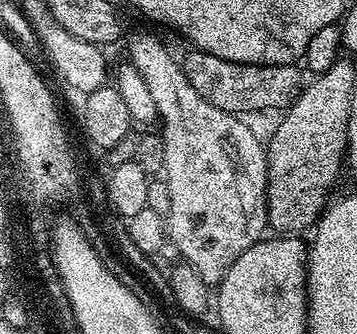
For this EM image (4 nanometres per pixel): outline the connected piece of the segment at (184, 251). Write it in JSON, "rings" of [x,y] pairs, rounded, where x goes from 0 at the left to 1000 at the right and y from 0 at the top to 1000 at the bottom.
{"rings":[[[417,96],[373,99],[356,132],[356,174],[409,243],[431,290],[443,362],[457,371],[457,527],[473,557],[476,623],[465,638],[468,713],[515,793],[546,802],[588,862],[605,859],[692,743],[734,722],[748,689],[745,440],[678,350],[569,299],[538,263],[515,201],[485,174],[454,120]]]}

